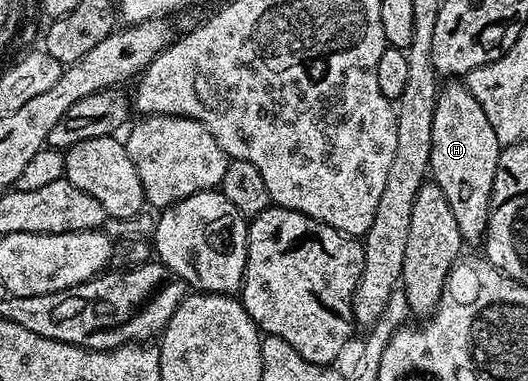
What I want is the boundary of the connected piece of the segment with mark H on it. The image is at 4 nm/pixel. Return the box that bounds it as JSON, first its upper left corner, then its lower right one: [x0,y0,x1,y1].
[429,82,503,244]

